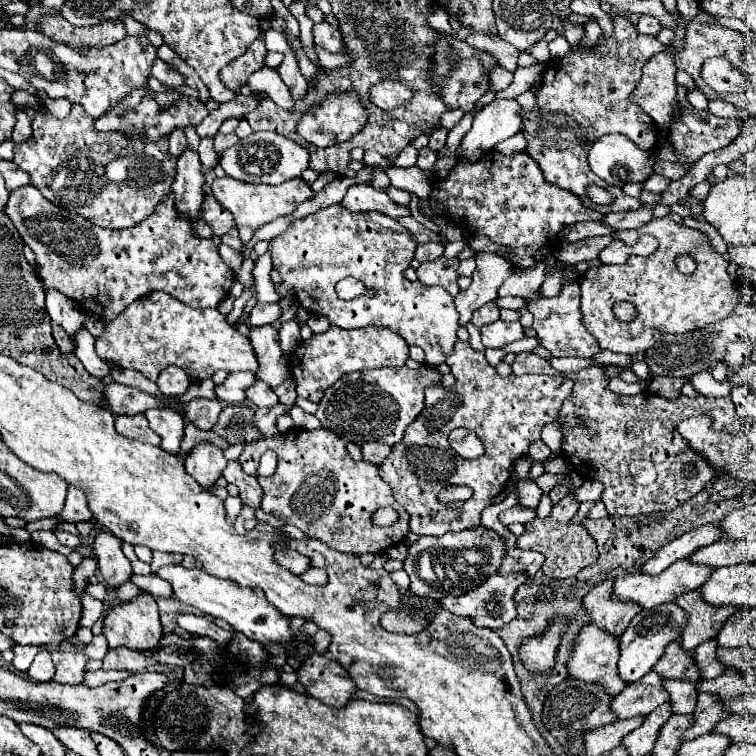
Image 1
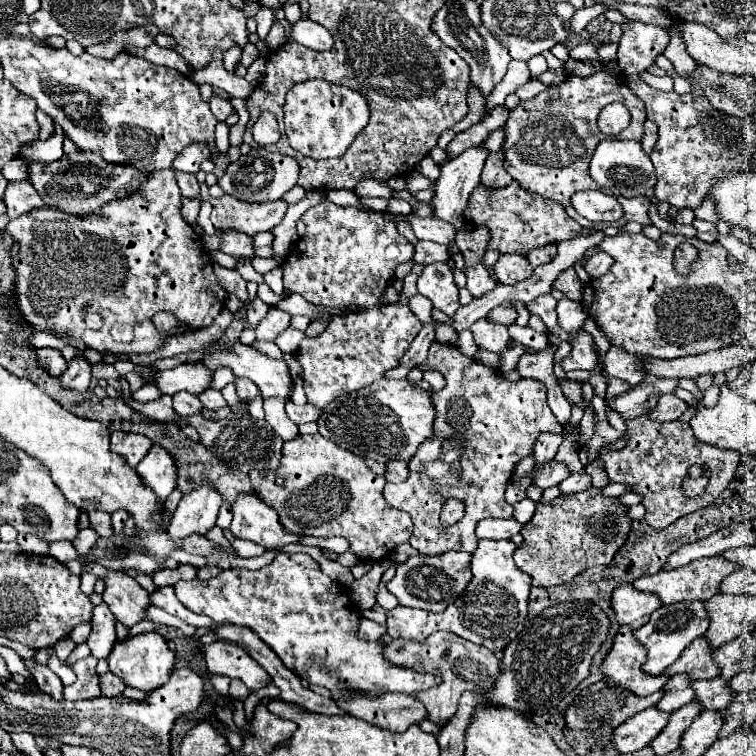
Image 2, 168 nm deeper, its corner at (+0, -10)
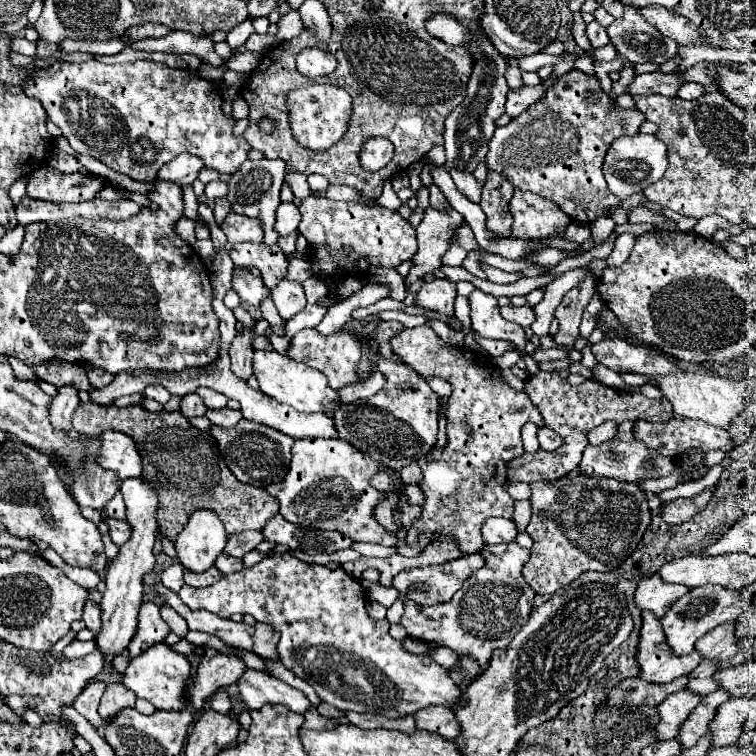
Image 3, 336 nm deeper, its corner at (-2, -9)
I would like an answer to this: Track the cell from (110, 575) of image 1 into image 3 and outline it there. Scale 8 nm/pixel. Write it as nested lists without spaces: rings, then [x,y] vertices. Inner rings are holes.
[[[142,603],[140,609],[140,625],[138,625],[138,633],[134,635],[134,639],[128,645],[128,655],[130,657],[138,657],[140,653],[144,653],[150,645],[156,643],[164,643],[164,639],[170,633],[168,623],[160,617],[160,609],[154,603]]]

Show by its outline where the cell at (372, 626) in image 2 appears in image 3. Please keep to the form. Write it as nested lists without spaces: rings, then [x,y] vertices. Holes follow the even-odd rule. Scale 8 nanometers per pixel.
[[[398,597],[398,601],[388,609],[388,615],[386,619],[390,623],[400,623],[400,617],[402,617],[402,609],[404,609],[404,597]]]

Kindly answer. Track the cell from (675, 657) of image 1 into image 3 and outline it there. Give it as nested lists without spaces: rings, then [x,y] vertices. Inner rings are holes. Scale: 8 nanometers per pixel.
[[[722,623],[708,631],[696,641],[696,651],[702,653],[704,659],[718,659],[722,669],[754,659],[754,653],[750,653],[750,649],[742,649],[740,641],[734,637],[734,623]]]

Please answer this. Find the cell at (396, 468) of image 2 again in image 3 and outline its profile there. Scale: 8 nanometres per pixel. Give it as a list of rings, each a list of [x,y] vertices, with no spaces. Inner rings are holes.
[[[411,463],[410,467],[402,469],[402,481],[404,481],[406,485],[417,485],[422,477],[422,471],[417,463]]]

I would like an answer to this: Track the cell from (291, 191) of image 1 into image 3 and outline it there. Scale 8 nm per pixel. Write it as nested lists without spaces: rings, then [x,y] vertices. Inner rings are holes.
[[[230,213],[222,223],[222,231],[228,237],[228,243],[260,243],[262,241],[262,227],[258,219],[250,219],[238,213]]]

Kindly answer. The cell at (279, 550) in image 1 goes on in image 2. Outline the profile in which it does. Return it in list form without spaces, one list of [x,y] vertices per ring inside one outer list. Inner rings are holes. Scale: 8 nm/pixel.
[[[278,554],[272,564],[264,566],[262,570],[246,570],[246,568],[230,568],[222,570],[218,576],[210,580],[192,580],[192,582],[176,582],[174,584],[178,600],[196,614],[206,614],[218,624],[234,624],[234,626],[248,626],[254,634],[260,634],[268,646],[276,652],[276,656],[284,662],[288,670],[296,676],[306,678],[310,684],[324,686],[332,692],[332,700],[340,698],[346,690],[366,692],[366,694],[386,694],[386,692],[402,692],[414,694],[420,690],[428,690],[440,682],[434,674],[418,674],[408,668],[400,668],[390,664],[380,652],[384,648],[382,642],[364,642],[356,638],[358,628],[358,614],[350,604],[348,588],[340,586],[332,578],[328,578],[316,560],[308,554]]]

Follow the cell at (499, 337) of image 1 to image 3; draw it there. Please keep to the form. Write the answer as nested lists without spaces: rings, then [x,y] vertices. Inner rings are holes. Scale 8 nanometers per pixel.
[[[474,289],[470,293],[470,317],[472,317],[472,329],[488,339],[504,339],[518,347],[524,347],[524,329],[516,323],[506,321],[498,313],[498,299],[494,295],[488,295],[480,289]]]

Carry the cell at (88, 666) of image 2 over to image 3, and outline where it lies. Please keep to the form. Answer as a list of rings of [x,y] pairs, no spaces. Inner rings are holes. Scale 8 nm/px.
[[[90,681],[90,685],[86,685],[86,689],[82,689],[82,693],[76,697],[76,703],[74,703],[74,709],[86,717],[86,721],[94,727],[94,729],[100,729],[102,727],[102,719],[98,717],[98,705],[100,705],[100,697],[104,693],[104,685],[98,683],[98,681]]]

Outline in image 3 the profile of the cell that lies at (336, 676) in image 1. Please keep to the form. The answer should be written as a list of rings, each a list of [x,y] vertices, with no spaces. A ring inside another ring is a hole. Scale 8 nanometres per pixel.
[[[442,705],[422,709],[414,717],[416,717],[416,727],[420,731],[436,733],[436,735],[440,735],[448,741],[454,741],[462,731],[454,713],[448,707],[442,707]]]

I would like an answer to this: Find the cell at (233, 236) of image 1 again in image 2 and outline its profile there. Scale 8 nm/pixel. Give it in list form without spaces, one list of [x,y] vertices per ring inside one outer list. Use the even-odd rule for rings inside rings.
[[[238,258],[238,262],[236,262],[236,270],[238,270],[238,274],[240,274],[244,280],[254,280],[256,284],[262,284],[262,282],[264,282],[262,274],[256,274],[256,270],[252,268],[250,258]]]

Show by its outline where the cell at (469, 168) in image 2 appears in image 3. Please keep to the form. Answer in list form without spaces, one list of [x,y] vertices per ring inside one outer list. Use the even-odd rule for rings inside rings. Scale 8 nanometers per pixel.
[[[432,207],[426,209],[422,223],[418,225],[418,251],[412,259],[412,269],[406,275],[406,285],[410,287],[414,281],[422,279],[426,273],[432,273],[442,267],[442,257],[450,249],[450,237],[460,225],[464,217],[456,209],[436,211]]]

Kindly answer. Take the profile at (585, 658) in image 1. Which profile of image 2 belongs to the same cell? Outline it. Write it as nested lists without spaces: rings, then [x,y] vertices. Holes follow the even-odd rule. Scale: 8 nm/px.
[[[618,630],[614,636],[614,644],[606,658],[600,664],[600,672],[632,690],[636,696],[648,696],[652,692],[658,692],[664,682],[668,680],[666,676],[650,676],[642,672],[642,662],[646,658],[646,650],[636,642],[632,630]]]

